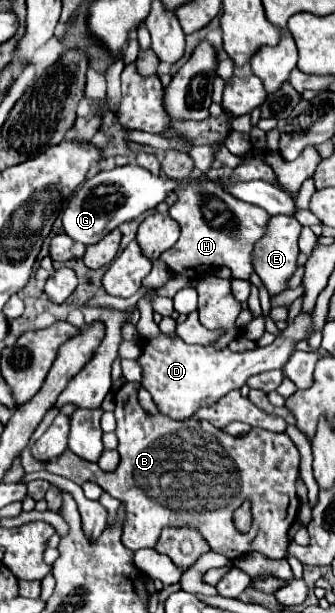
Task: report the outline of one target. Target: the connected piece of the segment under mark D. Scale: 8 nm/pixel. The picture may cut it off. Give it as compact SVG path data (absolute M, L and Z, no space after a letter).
M299 313L293 323L287 325L287 329L281 331L281 335L267 347L233 353L231 349L217 349L217 347L203 347L203 345L187 345L177 335L167 337L159 335L155 339L143 339L143 355L139 357L139 363L143 367L143 381L141 385L151 393L155 405L161 413L169 415L171 419L187 419L197 409L209 407L217 403L225 393L231 389L243 387L251 375L281 369L291 353L295 351L295 345L313 331L313 319L311 313Z

